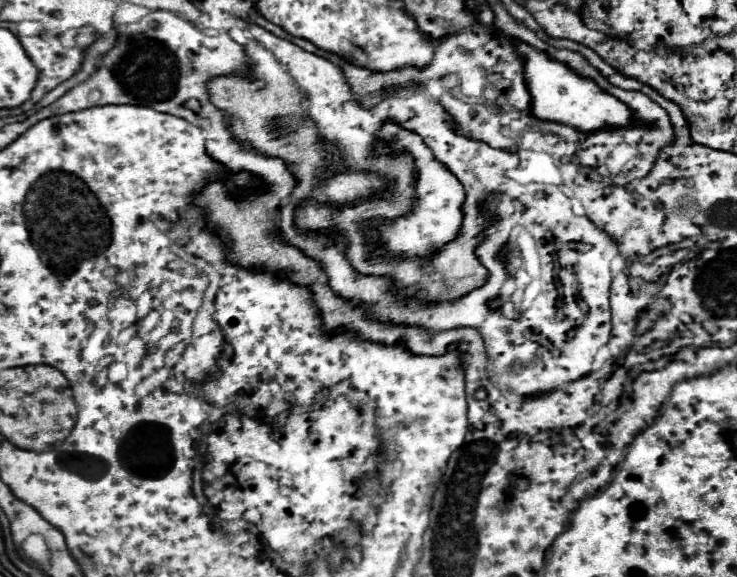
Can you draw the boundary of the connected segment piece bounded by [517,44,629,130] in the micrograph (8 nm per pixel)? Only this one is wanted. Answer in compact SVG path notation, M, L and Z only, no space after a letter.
M517 44L517 50L525 58L525 76L529 82L529 92L533 94L533 114L537 118L569 122L569 126L577 126L577 130L597 130L597 126L625 126L629 122L629 108L623 102L617 102L611 94L597 90L597 84L589 78L581 78L573 74L565 64L551 60L541 50L533 50L531 46Z

